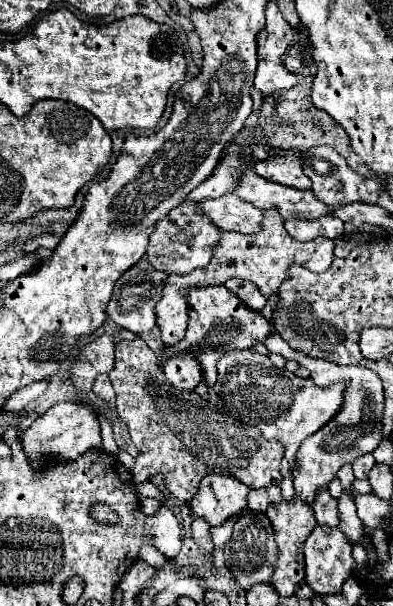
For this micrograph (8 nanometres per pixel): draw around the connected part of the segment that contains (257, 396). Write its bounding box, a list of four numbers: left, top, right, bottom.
[212,349,346,501]

